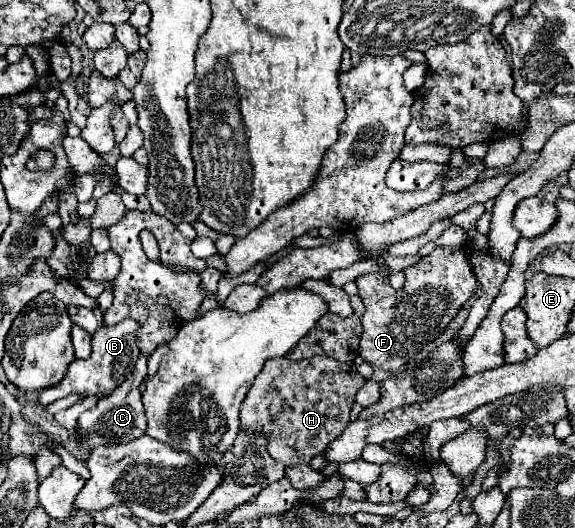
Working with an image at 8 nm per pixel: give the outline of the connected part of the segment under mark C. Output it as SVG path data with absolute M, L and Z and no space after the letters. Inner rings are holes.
M139 356L131 376L127 376L127 380L113 394L109 394L107 398L101 398L95 408L91 408L79 416L77 430L73 430L73 432L75 432L75 440L79 442L81 452L91 452L97 446L105 446L105 444L131 442L145 434L147 416L145 416L141 392L139 392L139 384L143 382L145 374L147 374L147 356Z

